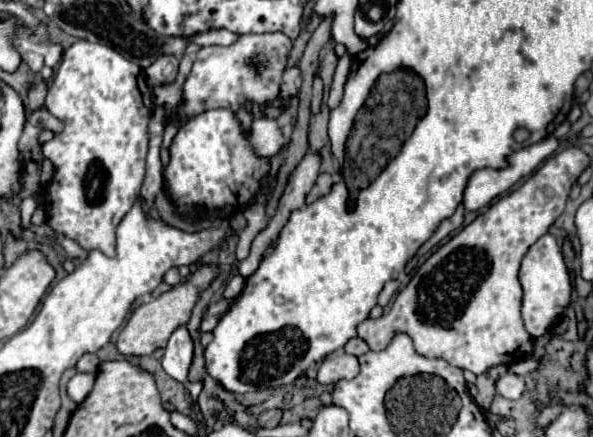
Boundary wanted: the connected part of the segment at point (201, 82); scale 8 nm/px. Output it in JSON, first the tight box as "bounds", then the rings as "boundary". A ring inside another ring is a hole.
{"bounds":[179,33,291,123],"boundary":[[[261,33],[241,35],[235,45],[229,47],[201,47],[193,71],[183,85],[185,103],[179,107],[179,123],[191,115],[197,115],[211,107],[227,107],[237,111],[243,105],[265,105],[279,95],[281,75],[285,71],[291,39],[285,33]]]}

